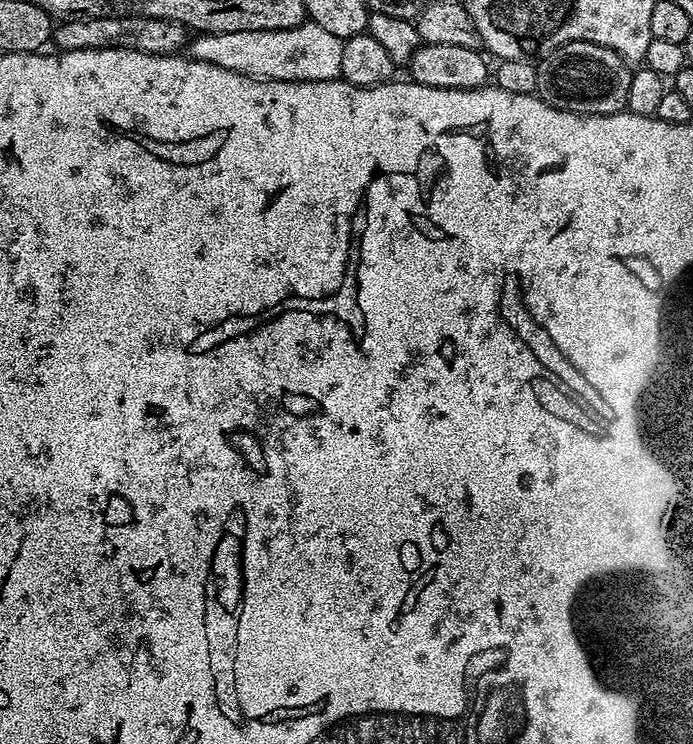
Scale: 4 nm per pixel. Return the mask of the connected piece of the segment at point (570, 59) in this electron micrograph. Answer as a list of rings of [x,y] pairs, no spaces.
[[[566,42],[558,46],[553,52],[547,53],[536,64],[538,74],[538,86],[535,95],[545,100],[550,106],[558,110],[576,112],[579,116],[609,116],[615,112],[623,112],[628,107],[626,94],[630,90],[630,78],[633,69],[628,61],[622,59],[613,48],[598,46],[594,42]]]

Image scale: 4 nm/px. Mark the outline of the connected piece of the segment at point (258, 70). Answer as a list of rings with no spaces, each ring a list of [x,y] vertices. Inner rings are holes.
[[[305,22],[290,30],[242,30],[238,34],[200,34],[191,41],[191,59],[234,70],[253,80],[335,80],[342,70],[343,40]]]

